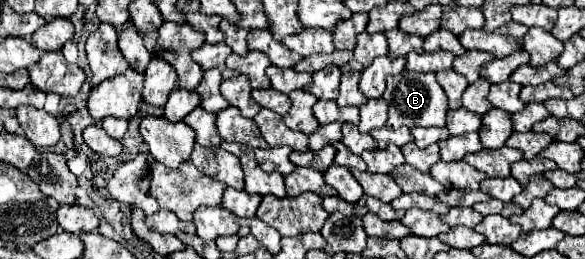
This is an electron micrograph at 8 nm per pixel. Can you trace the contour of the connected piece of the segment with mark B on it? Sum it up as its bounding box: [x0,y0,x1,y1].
[382,70,448,130]

